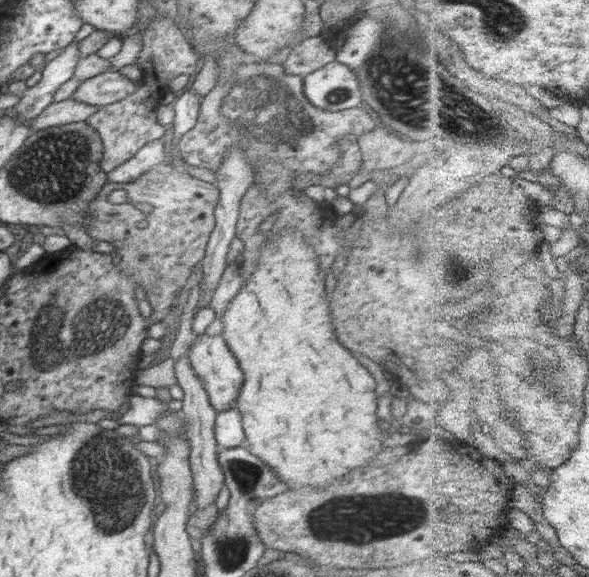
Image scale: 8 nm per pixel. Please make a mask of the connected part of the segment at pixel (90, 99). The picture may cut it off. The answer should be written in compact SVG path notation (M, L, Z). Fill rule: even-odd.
M125 66L101 72L93 78L81 81L73 92L73 100L103 109L105 105L115 106L137 90L143 82L142 69Z

